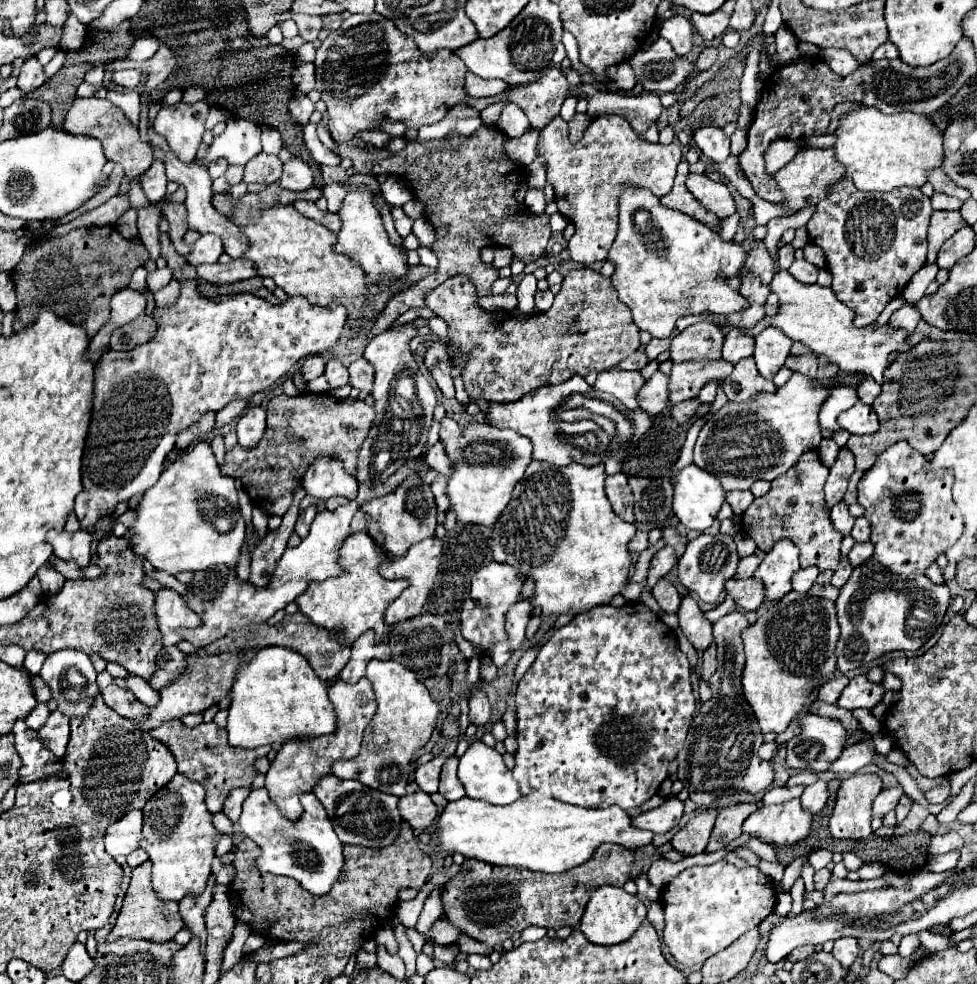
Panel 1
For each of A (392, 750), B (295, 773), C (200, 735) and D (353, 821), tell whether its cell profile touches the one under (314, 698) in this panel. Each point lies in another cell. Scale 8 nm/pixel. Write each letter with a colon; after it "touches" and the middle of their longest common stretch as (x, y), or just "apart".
A: apart
B: touches (320, 735)
C: touches (242, 747)
D: apart

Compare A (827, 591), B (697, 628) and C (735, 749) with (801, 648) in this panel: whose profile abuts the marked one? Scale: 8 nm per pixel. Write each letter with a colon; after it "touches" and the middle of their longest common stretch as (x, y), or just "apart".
A: touches (821, 597)
B: apart
C: touches (741, 682)

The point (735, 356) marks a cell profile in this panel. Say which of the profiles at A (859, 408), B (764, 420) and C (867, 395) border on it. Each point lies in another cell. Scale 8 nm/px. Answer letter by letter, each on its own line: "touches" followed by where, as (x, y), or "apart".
A: apart
B: apart
C: apart

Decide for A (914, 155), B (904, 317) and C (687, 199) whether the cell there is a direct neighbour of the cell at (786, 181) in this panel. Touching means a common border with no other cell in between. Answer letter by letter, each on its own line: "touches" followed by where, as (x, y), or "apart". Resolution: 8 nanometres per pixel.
A: touches (839, 162)
B: apart
C: apart

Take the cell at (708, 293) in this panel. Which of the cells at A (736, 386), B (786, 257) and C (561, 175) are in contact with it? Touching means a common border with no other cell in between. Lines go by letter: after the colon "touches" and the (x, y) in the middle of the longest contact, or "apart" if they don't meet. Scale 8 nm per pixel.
A: apart
B: apart
C: touches (618, 210)

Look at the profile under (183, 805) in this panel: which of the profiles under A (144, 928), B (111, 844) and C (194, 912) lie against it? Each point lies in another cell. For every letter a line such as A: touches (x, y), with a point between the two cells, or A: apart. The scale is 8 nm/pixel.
A: touches (154, 889)
B: touches (142, 828)
C: touches (194, 893)

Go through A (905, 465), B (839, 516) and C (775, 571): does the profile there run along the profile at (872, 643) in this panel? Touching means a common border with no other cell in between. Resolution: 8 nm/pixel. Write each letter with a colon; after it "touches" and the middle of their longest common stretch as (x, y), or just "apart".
A: touches (893, 572)
B: apart
C: apart

